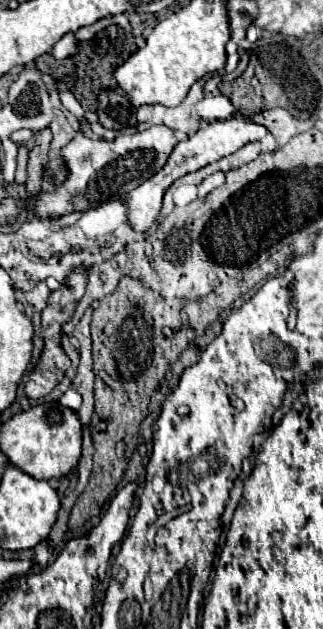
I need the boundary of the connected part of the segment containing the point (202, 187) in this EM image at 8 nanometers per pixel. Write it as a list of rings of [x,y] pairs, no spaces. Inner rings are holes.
[[[215,172],[215,174],[207,176],[207,178],[199,184],[199,194],[197,194],[197,196],[199,196],[199,198],[207,196],[211,190],[219,188],[223,182],[225,182],[225,172]]]

